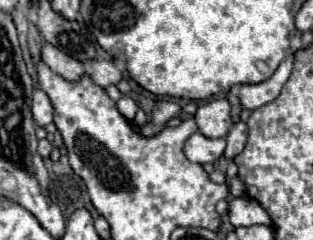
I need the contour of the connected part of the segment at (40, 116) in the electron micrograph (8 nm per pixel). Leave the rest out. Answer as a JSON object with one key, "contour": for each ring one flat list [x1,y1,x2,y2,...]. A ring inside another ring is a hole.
{"contour":[[35,90,33,94,33,104,31,104,31,112,33,112,33,120,39,126,47,126,53,122,53,106,47,98,47,94,43,90]]}

